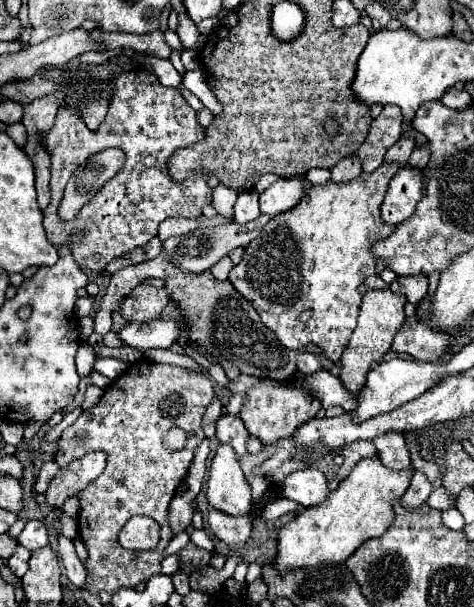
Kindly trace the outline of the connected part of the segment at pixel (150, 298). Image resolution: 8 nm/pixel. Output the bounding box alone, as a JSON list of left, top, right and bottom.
[121,284,169,322]

